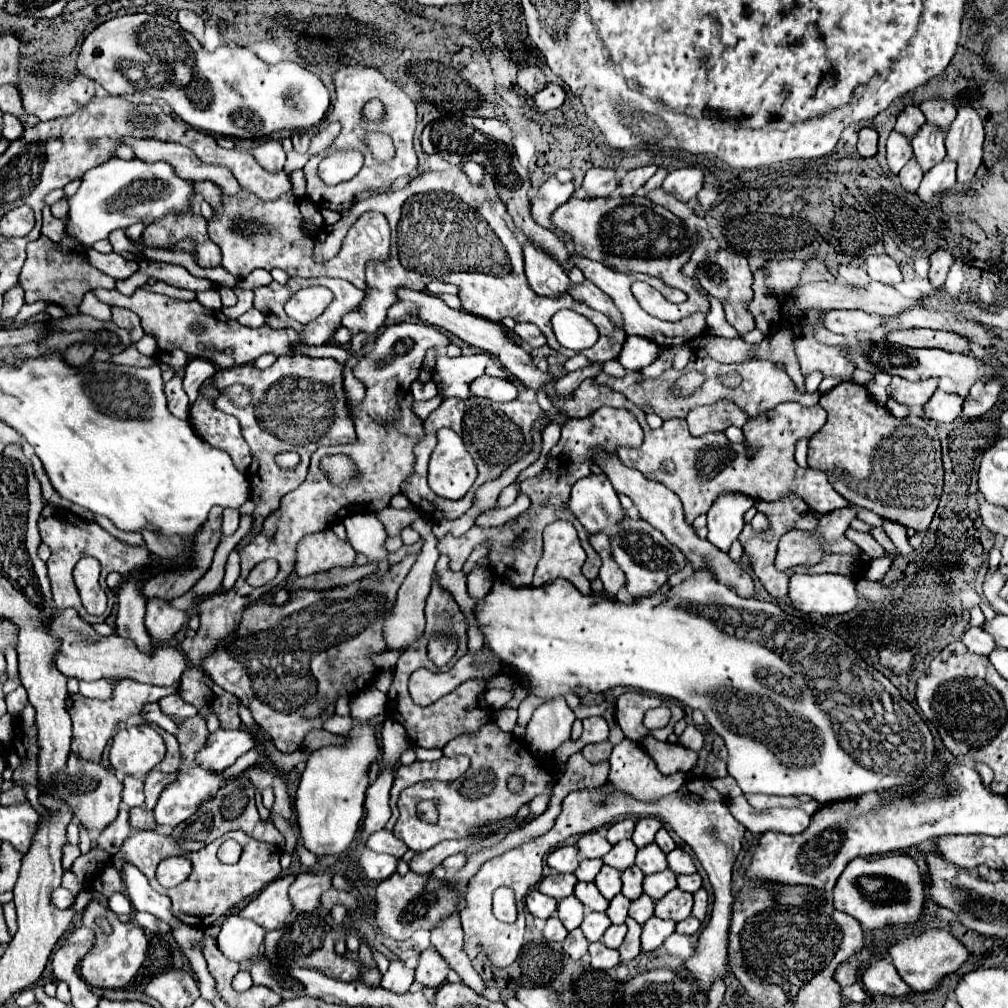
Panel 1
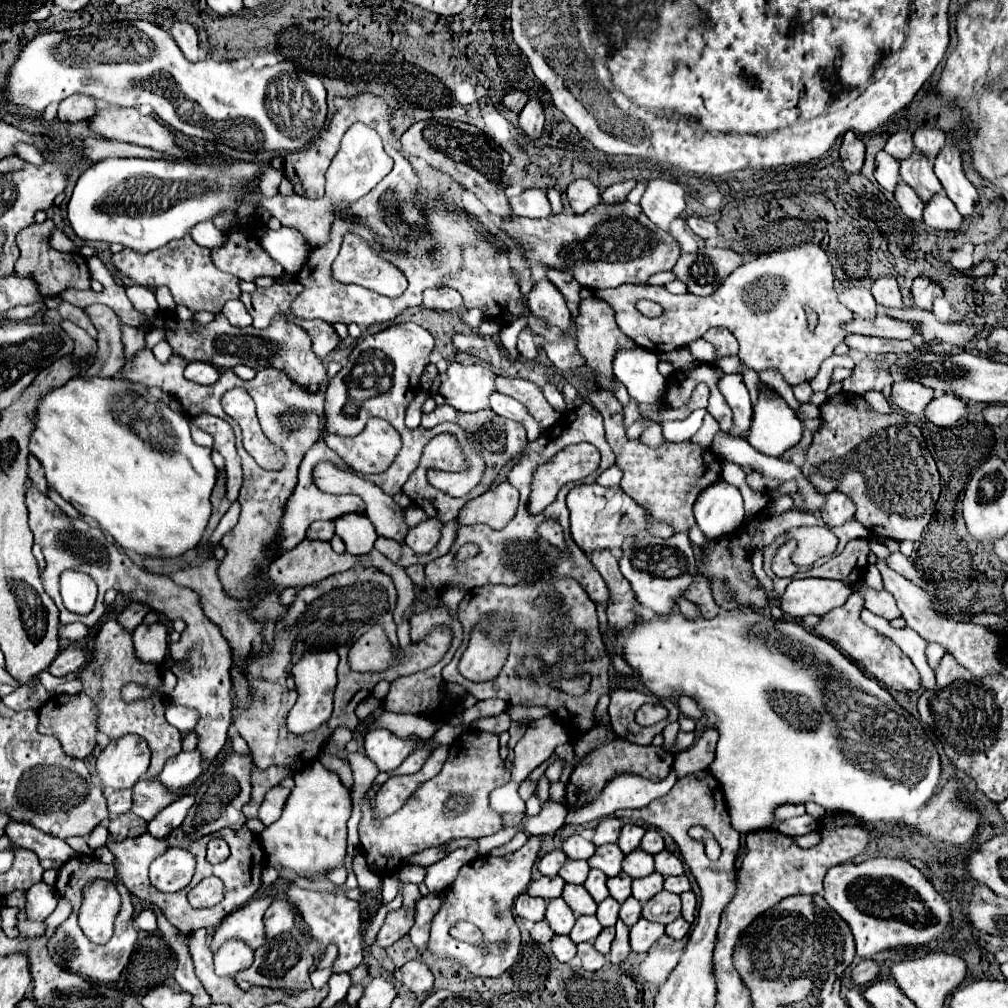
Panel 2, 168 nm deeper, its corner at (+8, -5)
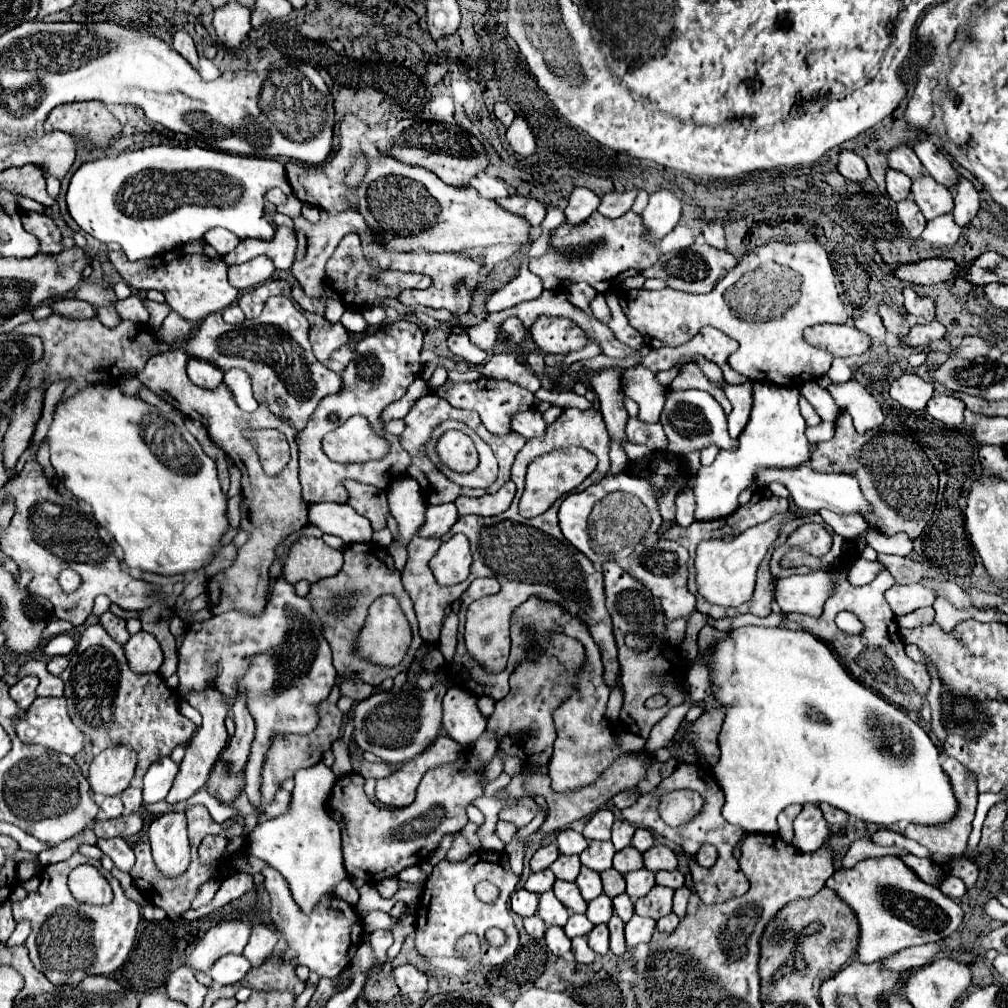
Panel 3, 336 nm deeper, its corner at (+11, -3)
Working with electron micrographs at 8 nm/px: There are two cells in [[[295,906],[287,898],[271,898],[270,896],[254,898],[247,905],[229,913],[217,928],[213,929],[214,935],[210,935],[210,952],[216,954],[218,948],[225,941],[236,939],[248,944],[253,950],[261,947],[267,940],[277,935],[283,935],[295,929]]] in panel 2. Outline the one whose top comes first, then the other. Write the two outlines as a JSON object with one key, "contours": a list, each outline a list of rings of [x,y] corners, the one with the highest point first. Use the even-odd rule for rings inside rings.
{"contours":[[[[270,896],[254,898],[247,905],[229,913],[210,935],[210,952],[216,954],[225,941],[236,939],[248,944],[253,950],[261,947],[265,939],[264,915],[273,898]]],[[[273,898],[264,915],[265,939],[283,935],[295,929],[295,906],[287,898]]]]}

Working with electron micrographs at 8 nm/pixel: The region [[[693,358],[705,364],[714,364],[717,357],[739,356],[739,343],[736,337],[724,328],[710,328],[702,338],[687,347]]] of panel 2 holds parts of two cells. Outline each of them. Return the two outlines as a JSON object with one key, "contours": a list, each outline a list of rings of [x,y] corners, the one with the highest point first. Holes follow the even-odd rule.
{"contours":[[[[710,328],[702,338],[715,347],[715,353],[718,357],[739,356],[739,343],[736,337],[724,328]]],[[[701,338],[690,343],[687,349],[693,358],[697,358],[705,364],[714,364],[714,361],[718,357],[715,353],[715,347]]]]}

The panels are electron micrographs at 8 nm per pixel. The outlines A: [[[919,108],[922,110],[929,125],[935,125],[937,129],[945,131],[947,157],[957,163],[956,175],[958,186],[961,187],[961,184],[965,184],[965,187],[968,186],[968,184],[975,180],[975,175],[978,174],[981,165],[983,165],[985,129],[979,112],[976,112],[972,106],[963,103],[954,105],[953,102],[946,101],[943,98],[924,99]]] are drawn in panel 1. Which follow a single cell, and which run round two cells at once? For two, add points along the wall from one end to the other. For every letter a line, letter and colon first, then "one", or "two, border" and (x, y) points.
A: two, border (955, 105), (955, 118), (949, 124), (947, 131)

